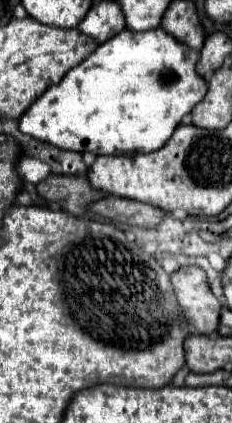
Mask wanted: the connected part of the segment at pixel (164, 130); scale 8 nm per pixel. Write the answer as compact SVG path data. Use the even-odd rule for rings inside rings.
M125 28L117 36L101 44L79 66L69 70L59 84L49 86L43 96L39 96L19 118L19 130L55 148L91 152L95 156L145 154L159 150L181 124L183 116L189 114L191 108L201 102L207 92L205 80L195 74L197 60L199 52L185 48L185 44L173 40L173 36L169 36L161 28L145 32L129 32Z

